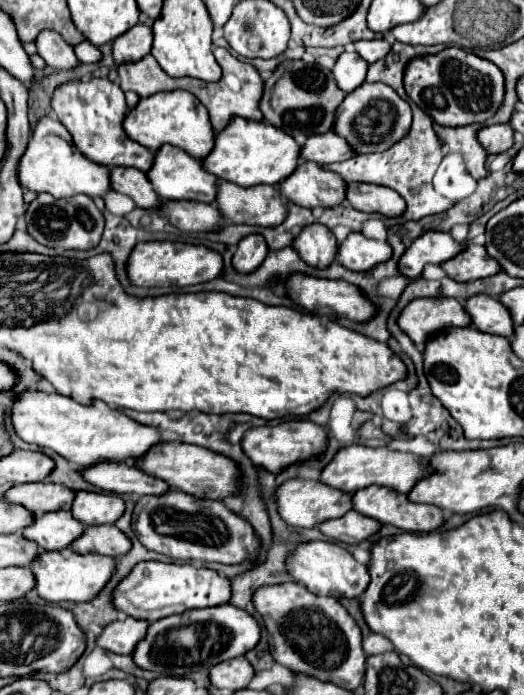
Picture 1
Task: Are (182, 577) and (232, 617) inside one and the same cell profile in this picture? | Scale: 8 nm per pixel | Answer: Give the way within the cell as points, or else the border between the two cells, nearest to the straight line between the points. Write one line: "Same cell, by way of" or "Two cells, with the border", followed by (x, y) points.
Two cells, with the border (149, 623), (157, 622), (168, 616), (183, 614), (188, 610), (221, 606), (231, 602)

